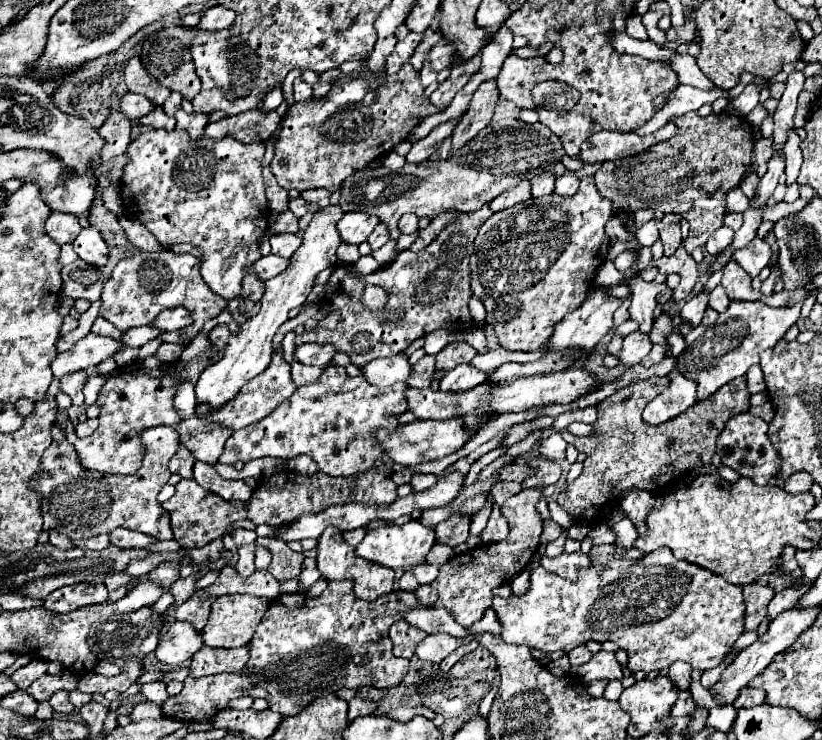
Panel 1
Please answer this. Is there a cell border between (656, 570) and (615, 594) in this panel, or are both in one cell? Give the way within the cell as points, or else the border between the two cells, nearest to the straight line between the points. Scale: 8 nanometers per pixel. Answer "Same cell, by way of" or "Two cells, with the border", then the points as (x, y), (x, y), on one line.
Same cell, by way of (628, 583), (618, 588)

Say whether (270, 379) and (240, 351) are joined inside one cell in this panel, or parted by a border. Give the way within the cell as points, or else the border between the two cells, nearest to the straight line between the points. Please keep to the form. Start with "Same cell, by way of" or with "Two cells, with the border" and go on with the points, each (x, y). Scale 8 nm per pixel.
Two cells, with the border (220, 407), (228, 404), (228, 401), (231, 401), (240, 392), (240, 389), (243, 389), (243, 386), (252, 380), (252, 377), (267, 369), (274, 345)

